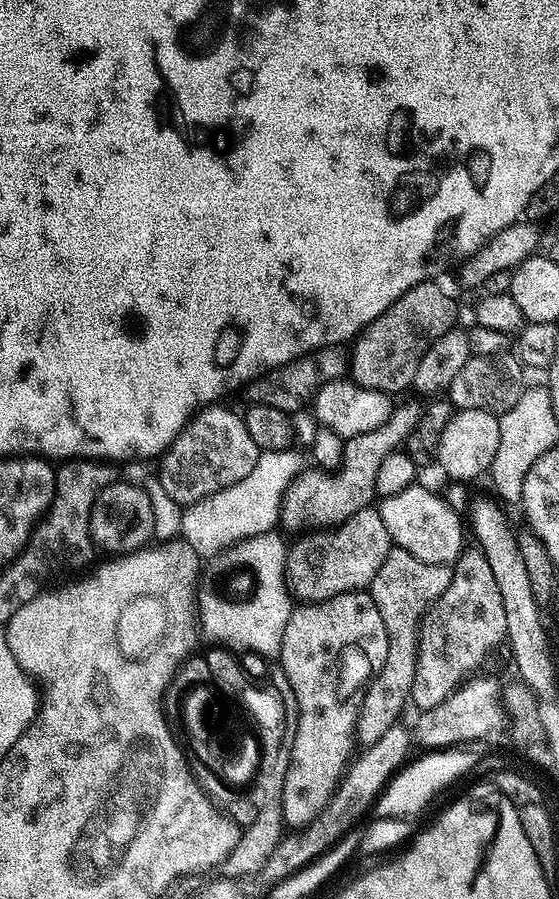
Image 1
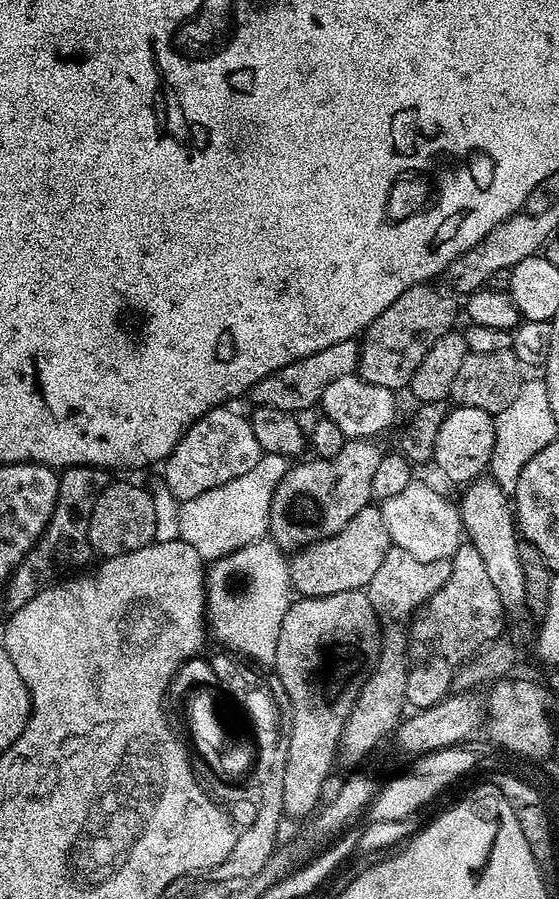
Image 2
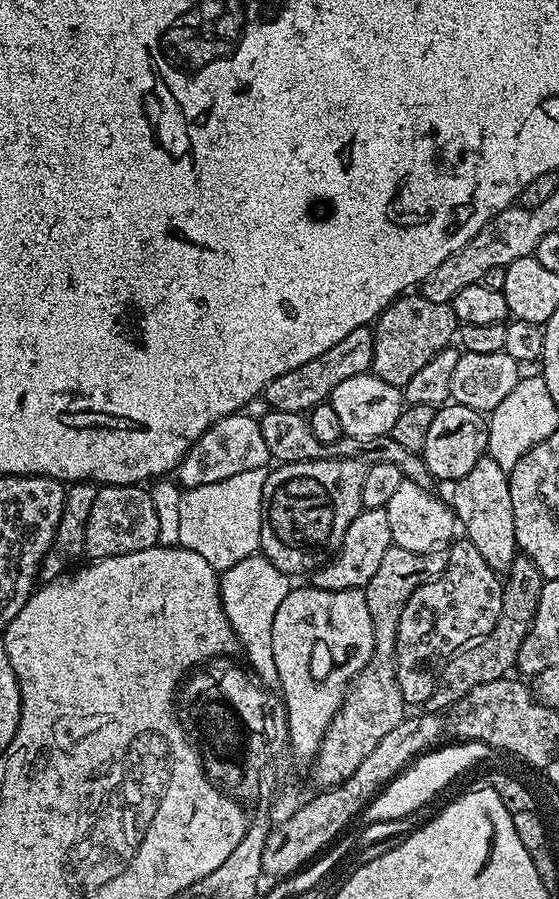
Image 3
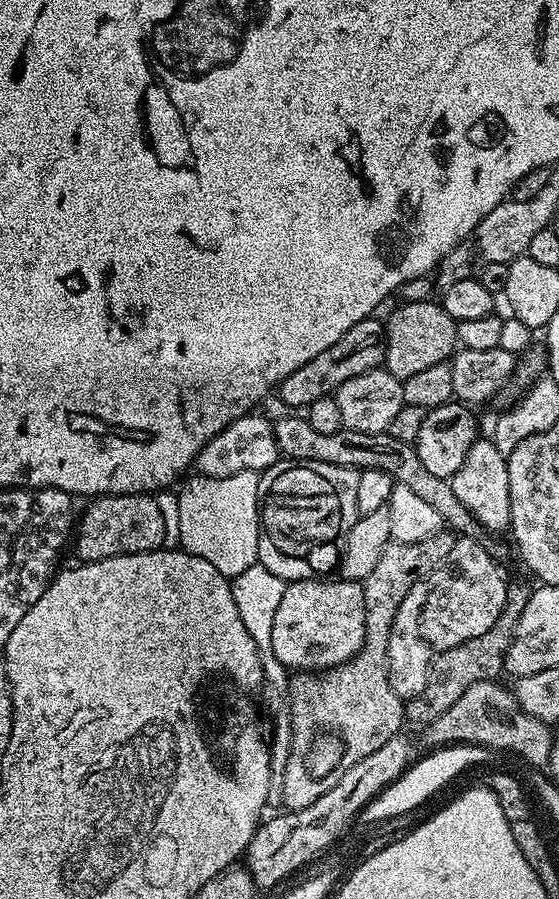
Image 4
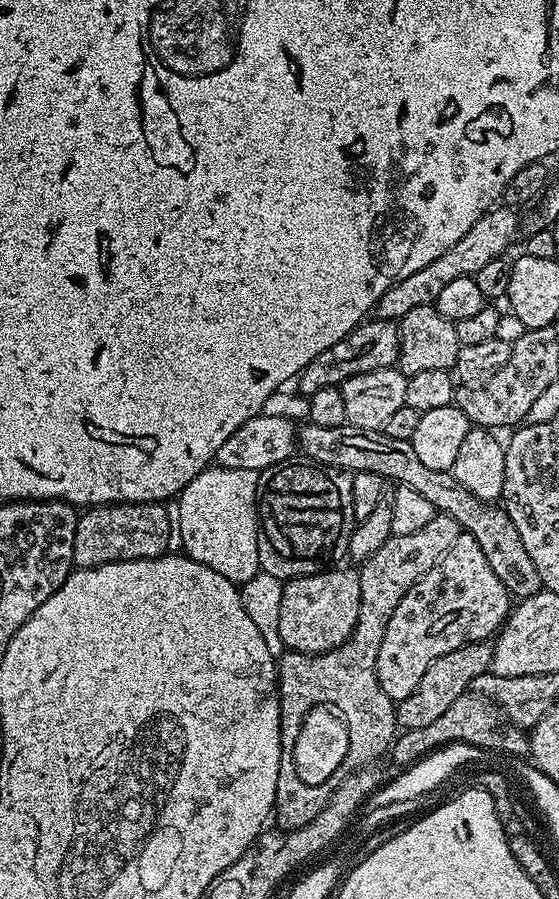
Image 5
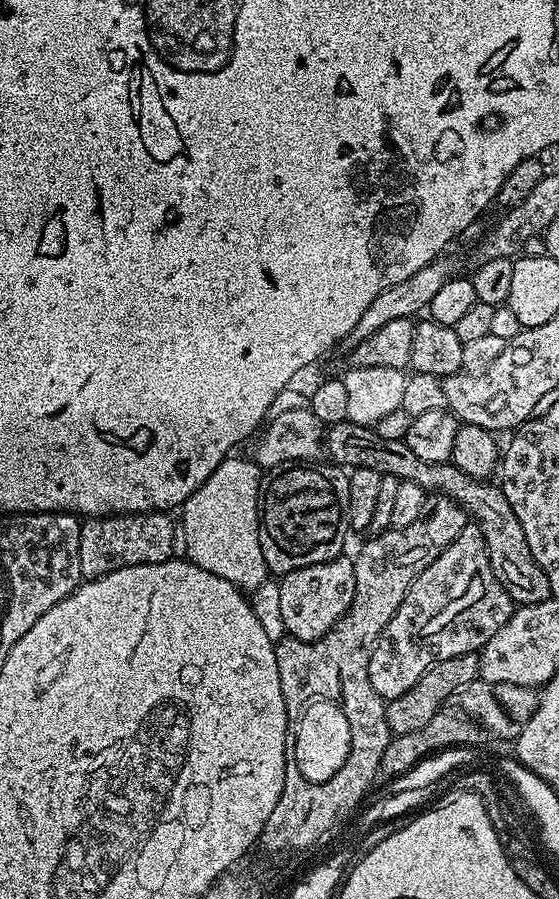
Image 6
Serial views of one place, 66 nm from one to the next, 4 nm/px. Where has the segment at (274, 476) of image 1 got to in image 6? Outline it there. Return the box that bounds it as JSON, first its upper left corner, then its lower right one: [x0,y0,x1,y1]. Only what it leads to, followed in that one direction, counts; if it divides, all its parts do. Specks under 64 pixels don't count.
[178,459,270,590]

